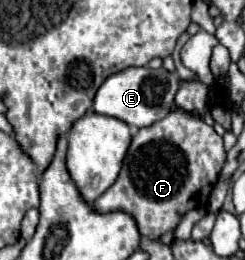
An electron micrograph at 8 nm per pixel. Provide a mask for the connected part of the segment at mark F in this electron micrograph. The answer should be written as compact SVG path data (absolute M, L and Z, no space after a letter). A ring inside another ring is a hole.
M175 108L163 120L137 130L115 184L105 190L93 206L97 212L125 210L137 220L141 236L159 238L175 230L185 212L201 206L201 194L203 206L207 206L225 158L223 136L201 116Z

